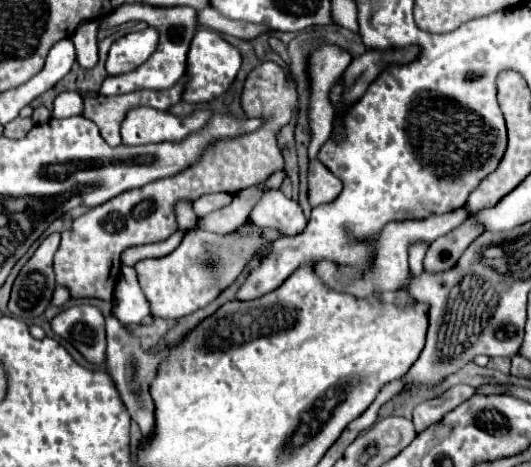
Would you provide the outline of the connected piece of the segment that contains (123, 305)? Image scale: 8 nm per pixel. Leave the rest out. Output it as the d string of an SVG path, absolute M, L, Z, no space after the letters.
M122 266L112 302L116 318L124 324L138 326L142 318L150 316L150 304L138 284L138 276L132 266Z

